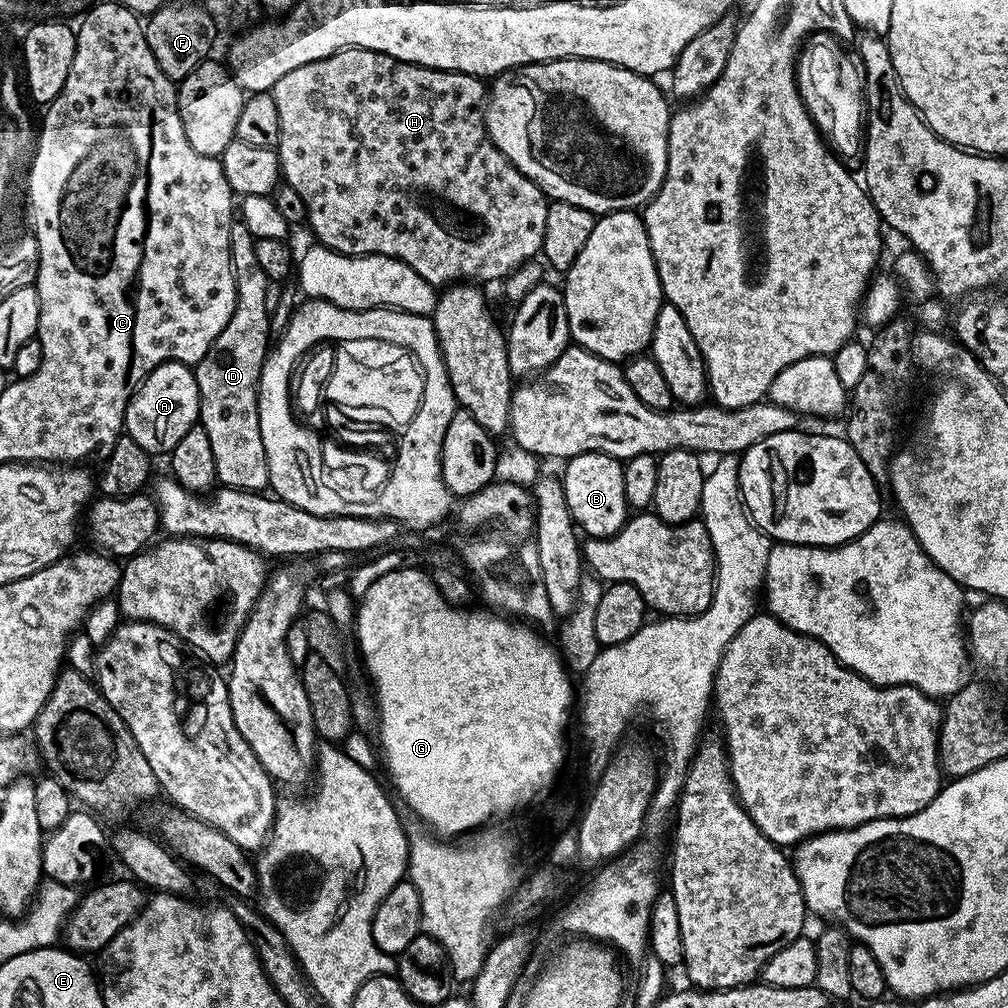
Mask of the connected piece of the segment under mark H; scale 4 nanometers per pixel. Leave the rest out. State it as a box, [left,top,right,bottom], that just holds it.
[271,48,549,286]

